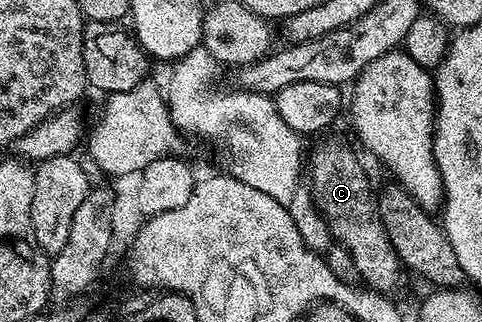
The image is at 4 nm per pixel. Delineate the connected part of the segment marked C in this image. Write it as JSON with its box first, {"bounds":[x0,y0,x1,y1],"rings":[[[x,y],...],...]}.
{"bounds":[309,141,405,294],"rings":[[[327,141],[317,146],[311,153],[309,188],[334,244],[349,251],[362,277],[362,284],[376,293],[394,294],[394,289],[399,285],[399,276],[405,273],[405,266],[389,243],[385,223],[381,223],[377,208],[376,190],[371,190],[371,181],[359,166],[358,155],[339,141]]]}

